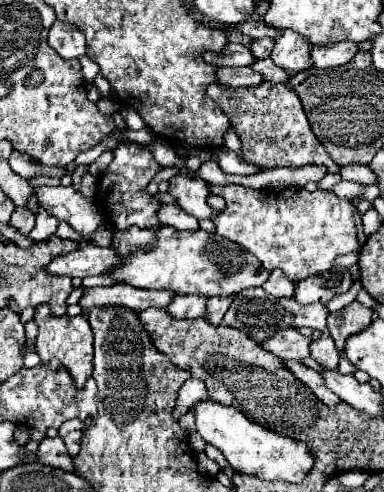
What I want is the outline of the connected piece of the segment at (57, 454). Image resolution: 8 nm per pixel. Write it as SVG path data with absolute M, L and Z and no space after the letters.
M57 436L57 438L43 438L39 442L39 450L35 454L35 460L39 464L51 466L51 468L61 468L67 472L73 472L73 462L69 452L65 450L65 442Z

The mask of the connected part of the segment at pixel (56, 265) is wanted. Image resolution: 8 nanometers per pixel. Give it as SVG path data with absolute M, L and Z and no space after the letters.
M81 246L77 250L71 250L67 254L55 256L45 270L55 276L97 276L107 272L119 262L119 256L111 248L99 248L99 246Z

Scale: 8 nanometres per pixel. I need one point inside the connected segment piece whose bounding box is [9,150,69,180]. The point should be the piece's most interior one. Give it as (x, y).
(21, 163)

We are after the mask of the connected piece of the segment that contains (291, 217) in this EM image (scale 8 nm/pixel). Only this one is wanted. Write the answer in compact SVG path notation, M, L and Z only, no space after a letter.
M209 184L209 188L211 194L222 196L226 202L225 210L213 218L217 234L247 248L269 272L281 268L289 280L303 280L329 270L337 256L359 250L355 206L333 192L307 192L305 188L259 192L239 184Z

